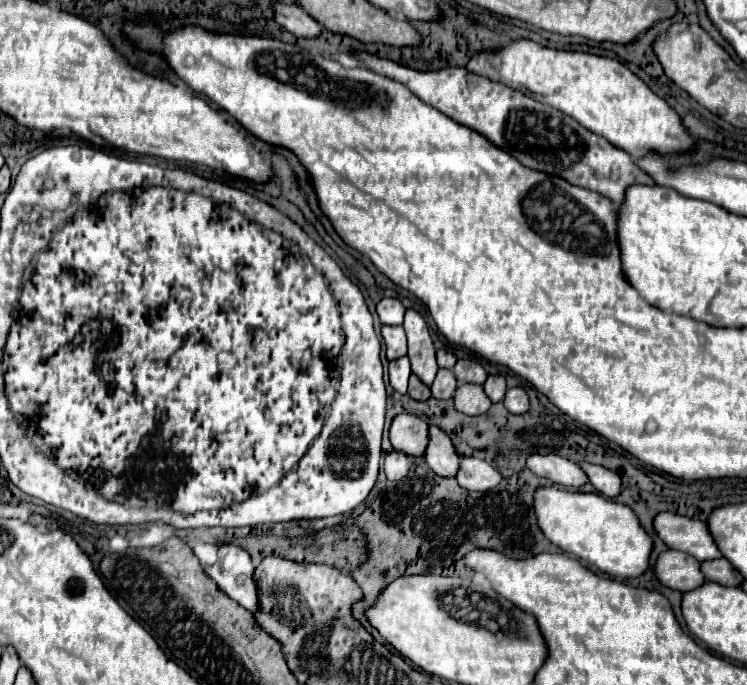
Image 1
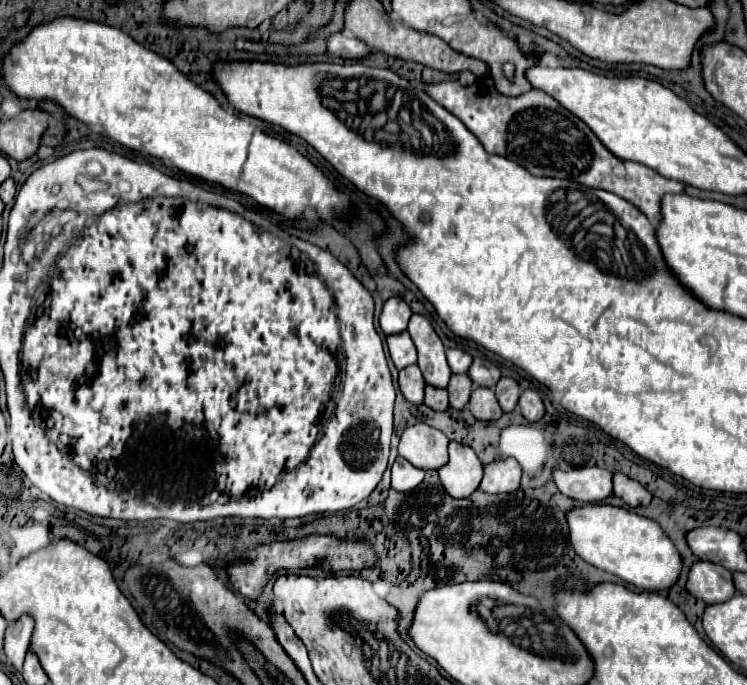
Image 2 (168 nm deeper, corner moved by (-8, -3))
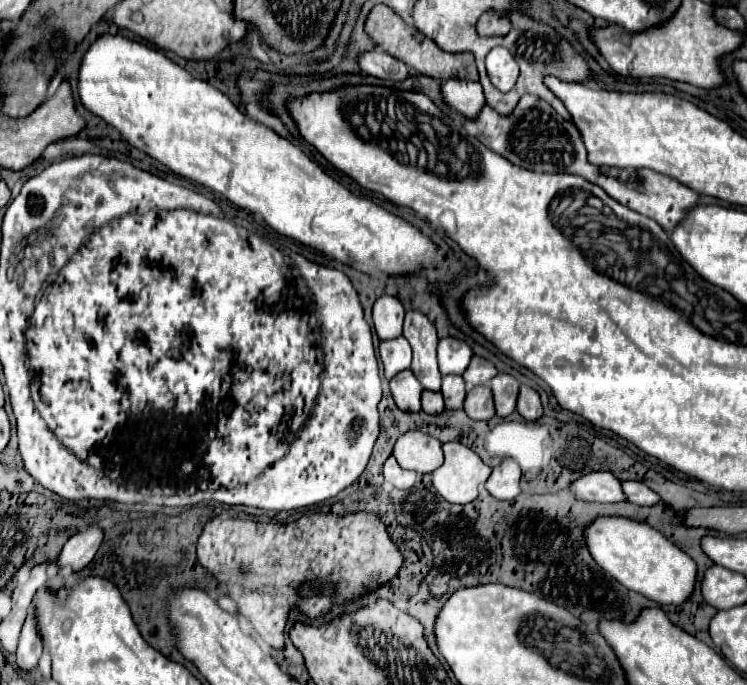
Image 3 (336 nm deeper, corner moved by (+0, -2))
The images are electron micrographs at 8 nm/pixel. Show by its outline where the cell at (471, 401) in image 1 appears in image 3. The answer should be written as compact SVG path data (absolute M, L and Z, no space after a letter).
M487 384L485 386L475 386L467 392L465 412L473 420L491 420L495 416L493 394L491 394L491 388Z

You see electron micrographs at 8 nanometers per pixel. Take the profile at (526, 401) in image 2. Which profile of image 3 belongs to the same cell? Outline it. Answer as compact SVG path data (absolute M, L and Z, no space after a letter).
M521 386L519 400L517 400L517 412L529 422L539 420L543 416L543 406L541 406L541 398L539 398L537 390L533 390L529 386Z

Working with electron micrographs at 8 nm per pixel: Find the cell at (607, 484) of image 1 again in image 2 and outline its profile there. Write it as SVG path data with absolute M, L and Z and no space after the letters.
M613 473L613 495L621 497L629 507L649 505L649 501L653 499L653 495L645 487L623 473Z

